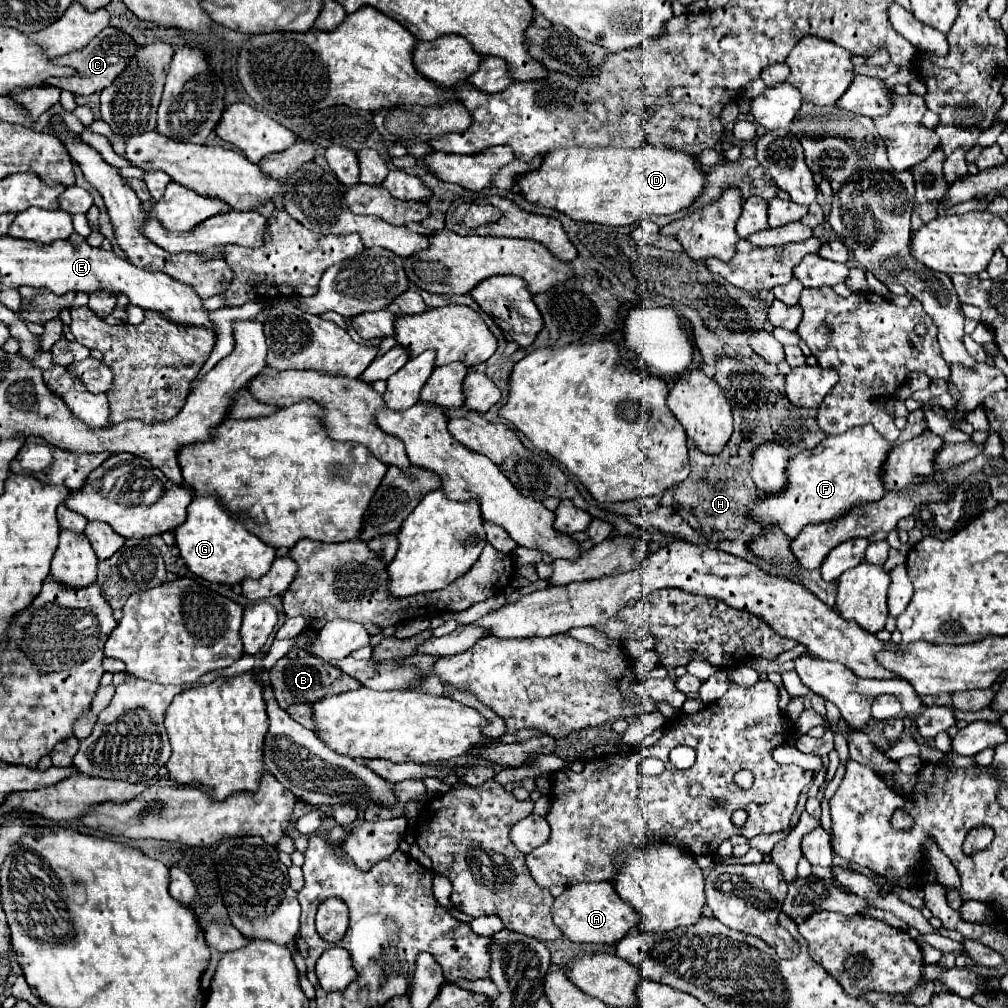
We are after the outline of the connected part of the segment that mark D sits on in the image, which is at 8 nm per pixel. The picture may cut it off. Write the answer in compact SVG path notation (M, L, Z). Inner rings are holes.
M644 143L640 149L614 149L614 147L558 147L548 151L542 165L534 171L528 171L516 179L520 193L526 201L556 209L568 215L574 221L590 221L610 227L630 225L650 215L674 215L686 209L704 189L704 175L692 155L682 151L672 151L668 147L652 147Z

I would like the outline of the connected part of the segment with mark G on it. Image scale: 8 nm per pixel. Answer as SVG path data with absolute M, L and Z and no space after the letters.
M196 495L188 507L186 521L174 531L176 547L186 567L212 583L242 583L244 579L262 577L272 561L276 559L276 551L260 541L256 535L248 533L244 525L230 517L230 513L218 503L216 497L200 497Z

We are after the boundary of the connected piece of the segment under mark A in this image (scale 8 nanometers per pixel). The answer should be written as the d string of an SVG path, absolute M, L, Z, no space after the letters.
M576 883L566 887L564 893L554 899L552 917L554 923L560 927L562 935L576 943L614 945L640 923L636 911L618 897L612 883Z

